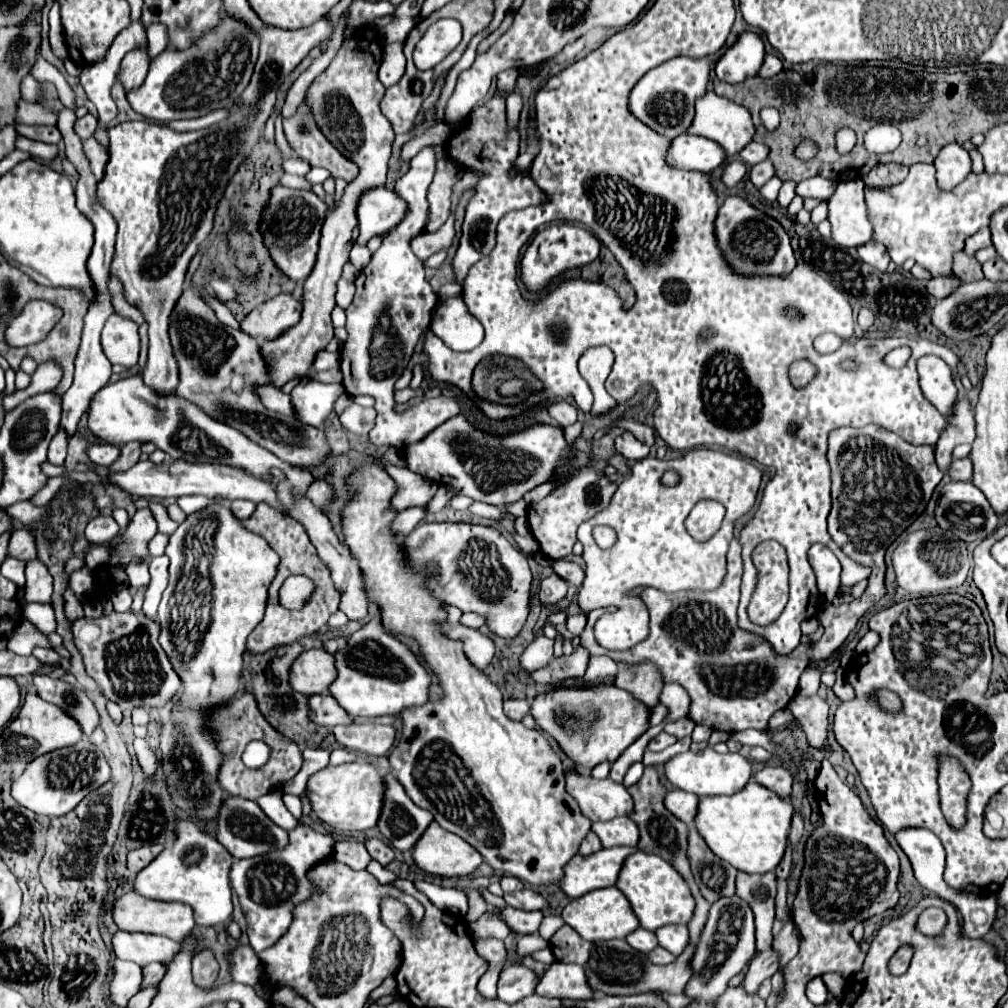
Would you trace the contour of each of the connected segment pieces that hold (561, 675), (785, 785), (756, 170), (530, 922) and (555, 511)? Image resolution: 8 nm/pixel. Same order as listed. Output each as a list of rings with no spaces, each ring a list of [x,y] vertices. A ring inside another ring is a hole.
[[[578,647],[570,657],[562,655],[558,659],[552,659],[552,663],[544,669],[538,669],[532,673],[534,683],[548,683],[548,685],[562,685],[568,679],[580,679],[588,665],[588,653],[584,647]]]
[[[766,765],[760,771],[756,771],[754,781],[758,781],[760,785],[776,791],[780,797],[788,797],[792,791],[792,775],[784,769],[784,767],[776,767],[776,765]]]
[[[766,159],[752,167],[750,181],[755,187],[760,188],[774,175],[774,168],[769,159]]]
[[[508,907],[508,909],[500,911],[500,915],[508,923],[508,927],[514,933],[520,933],[520,935],[536,933],[540,923],[542,923],[542,917],[544,917],[542,911],[518,911],[514,907]]]
[[[582,467],[578,469],[576,475],[572,475],[572,479],[564,487],[558,487],[540,503],[532,503],[528,507],[528,523],[534,539],[540,543],[542,553],[554,561],[568,557],[576,543],[578,525],[598,515],[598,511],[606,509],[610,505],[614,491],[616,491],[616,483],[612,483],[606,475],[598,473],[596,469]]]

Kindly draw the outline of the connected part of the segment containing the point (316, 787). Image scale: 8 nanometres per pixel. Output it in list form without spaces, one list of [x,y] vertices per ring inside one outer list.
[[[346,763],[338,767],[326,767],[318,773],[314,773],[308,779],[308,795],[312,809],[316,815],[332,825],[336,831],[366,831],[370,827],[376,827],[378,813],[382,813],[382,797],[384,797],[384,775],[376,771],[370,763]]]

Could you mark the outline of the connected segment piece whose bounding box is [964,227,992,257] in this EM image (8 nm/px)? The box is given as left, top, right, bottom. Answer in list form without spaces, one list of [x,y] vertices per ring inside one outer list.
[[[984,227],[982,231],[978,231],[976,235],[972,235],[968,241],[966,241],[966,255],[976,255],[976,251],[978,249],[984,249],[984,247],[988,247],[988,245],[992,245],[992,239],[990,239],[990,229],[988,227]]]

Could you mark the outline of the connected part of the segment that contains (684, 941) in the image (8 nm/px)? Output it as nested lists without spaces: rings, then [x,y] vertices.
[[[664,925],[656,931],[658,943],[674,955],[680,955],[688,947],[688,927],[686,925]]]

